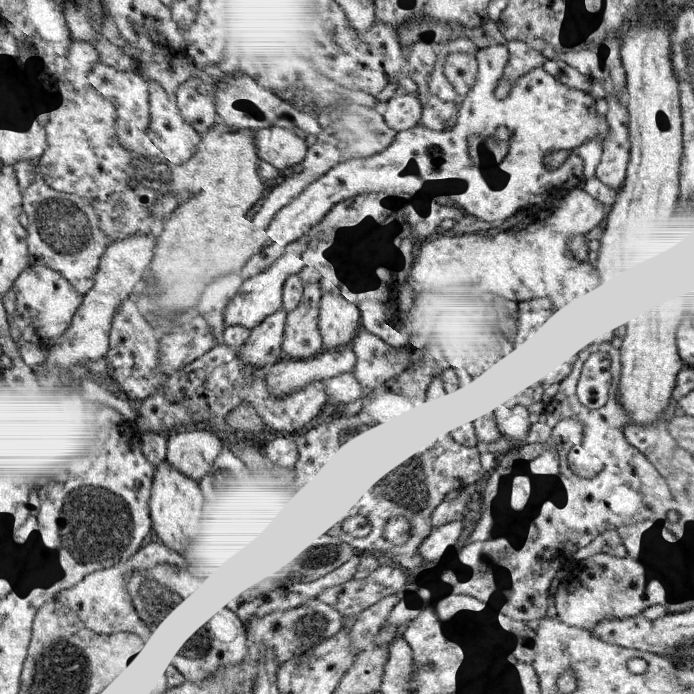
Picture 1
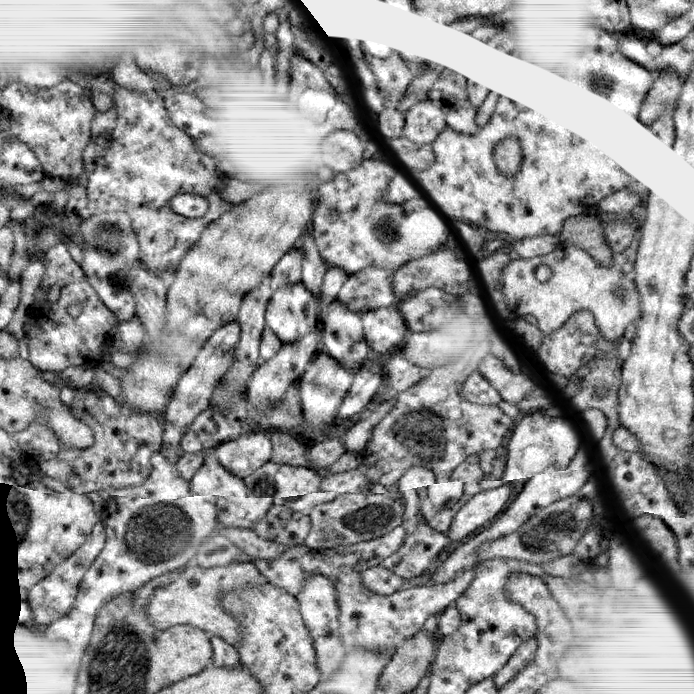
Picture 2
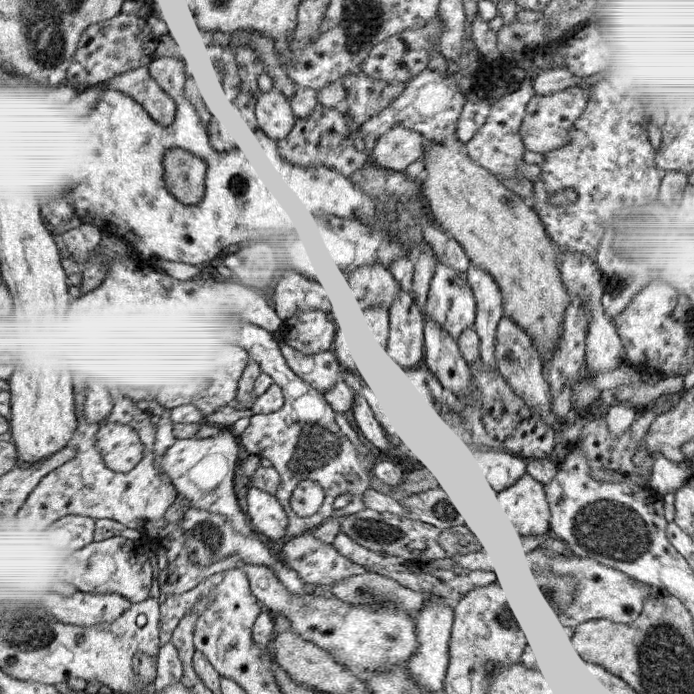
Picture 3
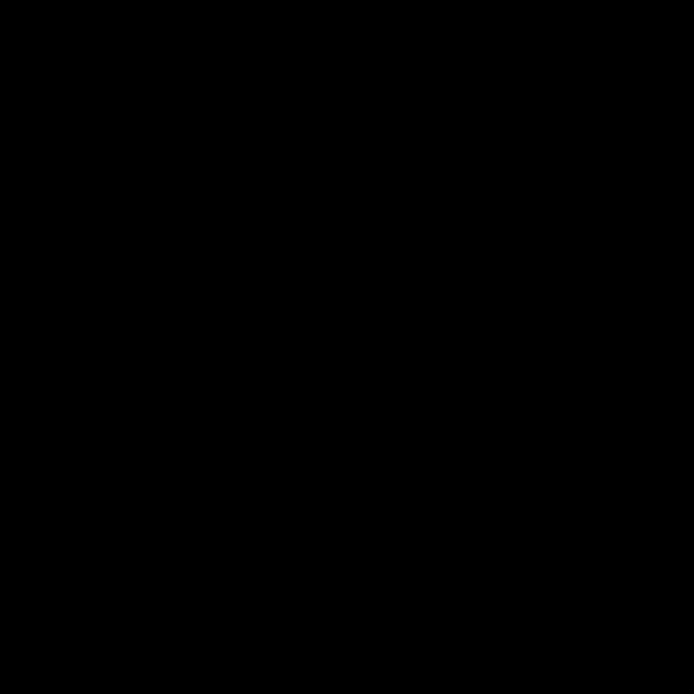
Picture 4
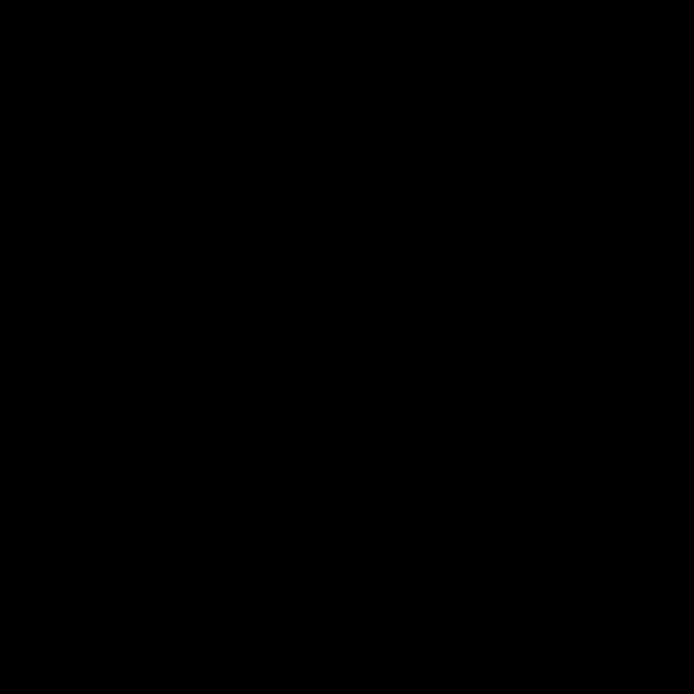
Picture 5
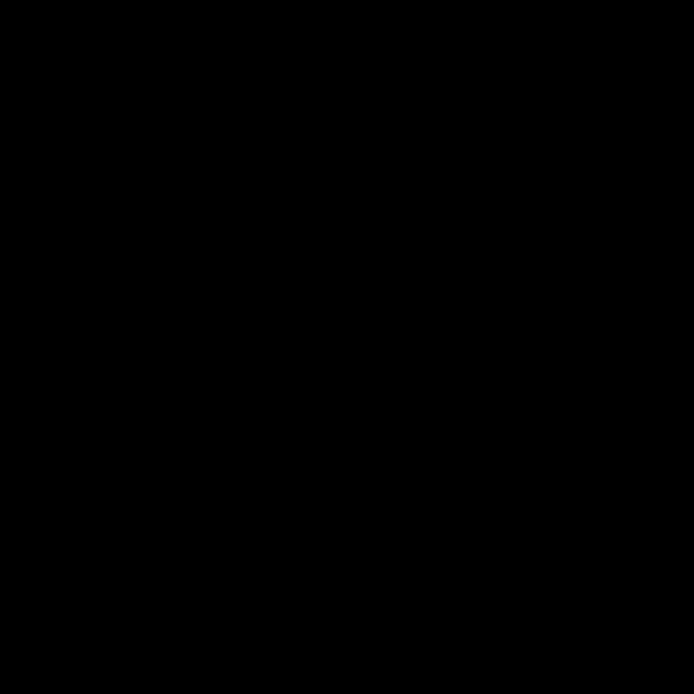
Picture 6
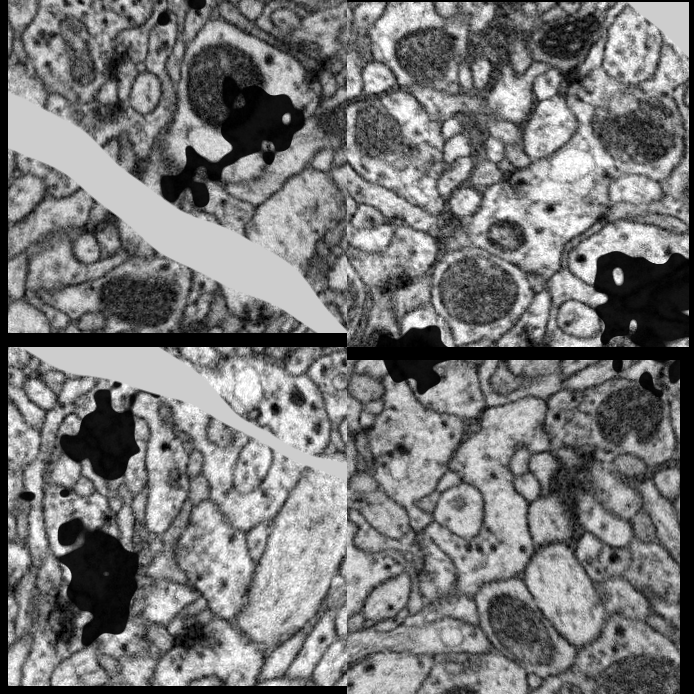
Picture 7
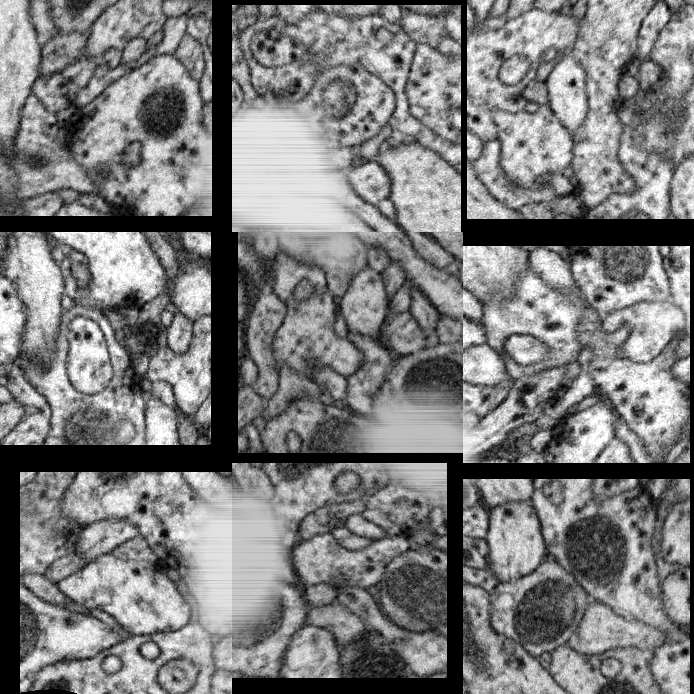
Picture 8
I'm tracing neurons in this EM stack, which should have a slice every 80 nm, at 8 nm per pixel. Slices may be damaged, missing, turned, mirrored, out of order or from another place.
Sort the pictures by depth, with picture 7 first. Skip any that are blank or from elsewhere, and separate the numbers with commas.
7, 8, 1, 3, 2

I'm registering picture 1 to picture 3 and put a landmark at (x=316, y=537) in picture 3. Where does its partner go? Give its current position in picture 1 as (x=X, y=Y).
(x=373, y=567)

